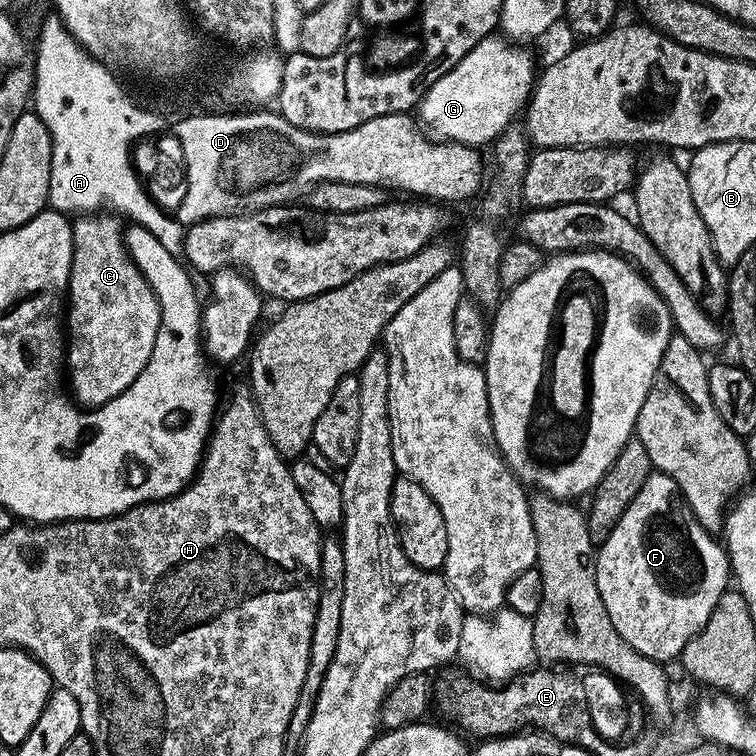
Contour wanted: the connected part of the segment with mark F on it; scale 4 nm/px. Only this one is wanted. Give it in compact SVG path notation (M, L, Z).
M653 470L613 532L604 544L599 545L594 559L602 606L606 606L610 622L614 622L614 630L618 630L618 634L622 634L622 638L638 650L638 654L661 662L675 660L683 653L686 642L690 642L690 638L706 626L710 610L714 610L718 598L722 598L730 584L725 545L715 544L712 540L715 540L713 533L707 532L698 518L694 518L674 478Z

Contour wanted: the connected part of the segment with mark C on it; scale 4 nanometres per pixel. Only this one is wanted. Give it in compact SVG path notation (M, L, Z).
M84 214L79 217L80 221L72 224L72 265L68 268L68 300L66 296L66 380L70 385L71 395L77 405L85 409L101 408L106 402L118 398L142 374L146 362L150 362L150 354L154 350L154 342L158 338L158 326L160 325L160 307L158 298L152 287L146 282L142 270L133 262L132 256L128 253L128 247L124 245L125 225L121 217L116 214Z

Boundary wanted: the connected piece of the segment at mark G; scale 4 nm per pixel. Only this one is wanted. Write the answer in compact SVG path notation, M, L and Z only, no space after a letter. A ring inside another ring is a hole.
M504 38L496 39L478 42L470 54L450 71L439 73L429 83L433 84L423 89L418 120L426 128L428 124L427 131L433 137L473 146L491 145L513 123L516 111L518 114L527 105L538 68L532 65L532 56L524 49L527 47Z

